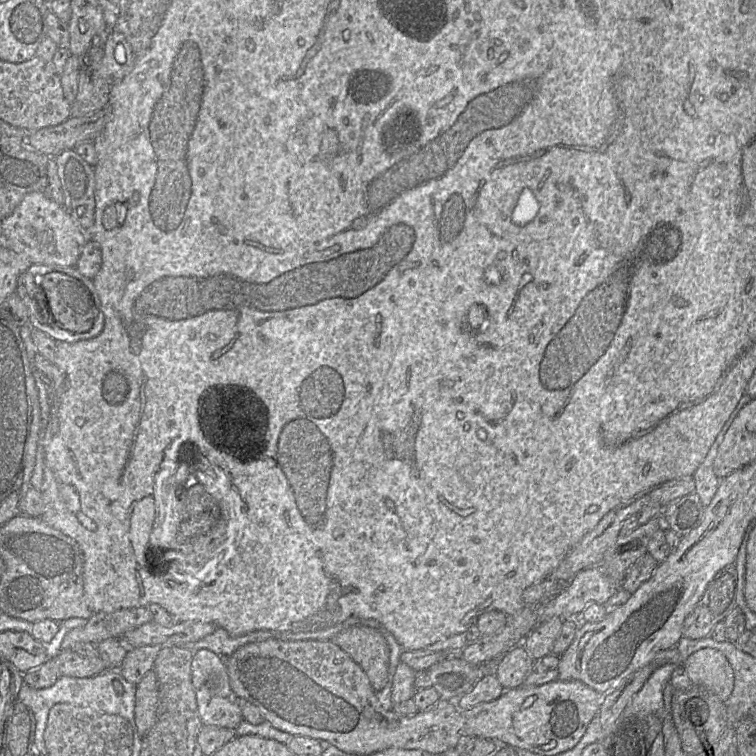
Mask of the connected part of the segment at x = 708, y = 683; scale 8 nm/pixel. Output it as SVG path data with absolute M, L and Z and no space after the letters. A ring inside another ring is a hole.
M711 647L699 649L683 666L694 685L703 686L724 702L728 700L734 688L734 672L721 651Z

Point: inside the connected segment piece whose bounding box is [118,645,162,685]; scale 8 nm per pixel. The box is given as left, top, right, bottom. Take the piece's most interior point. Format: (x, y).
(138, 661)

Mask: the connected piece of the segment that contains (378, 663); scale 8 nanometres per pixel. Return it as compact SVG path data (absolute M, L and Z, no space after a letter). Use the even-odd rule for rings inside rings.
M355 625L340 631L332 641L362 667L376 692L385 687L390 649L381 631Z

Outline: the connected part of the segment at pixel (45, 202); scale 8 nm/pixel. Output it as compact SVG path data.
M42 192L27 194L15 210L1 222L7 245L29 258L33 265L75 267L87 235L72 220L64 206L48 199Z

